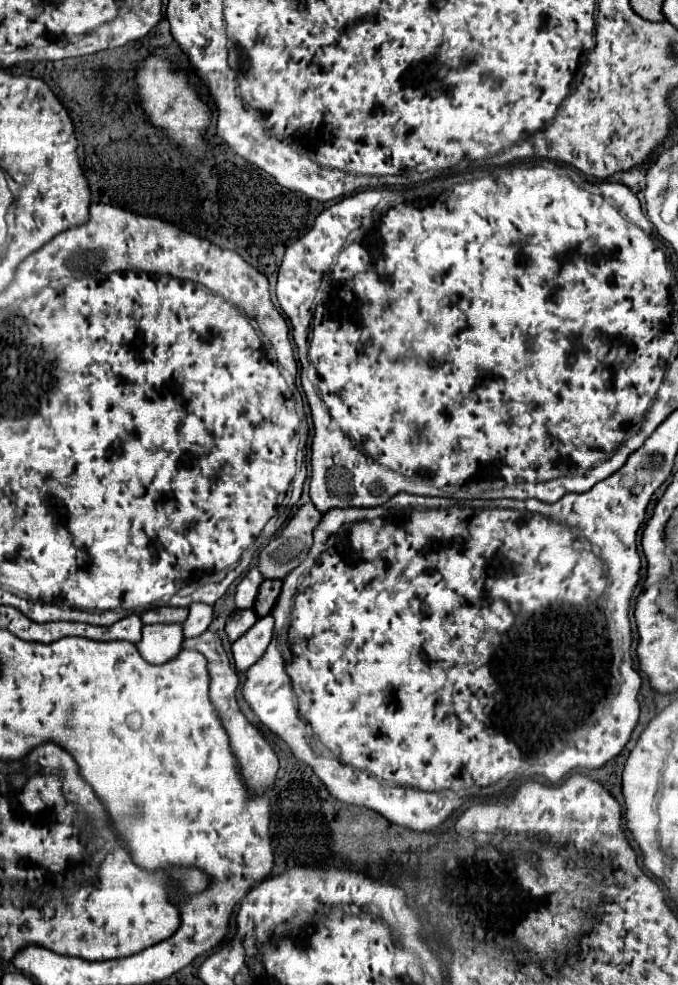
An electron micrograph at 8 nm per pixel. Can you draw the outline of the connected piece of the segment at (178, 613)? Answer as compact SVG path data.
M154 607L142 615L142 623L184 623L188 617L186 607Z

